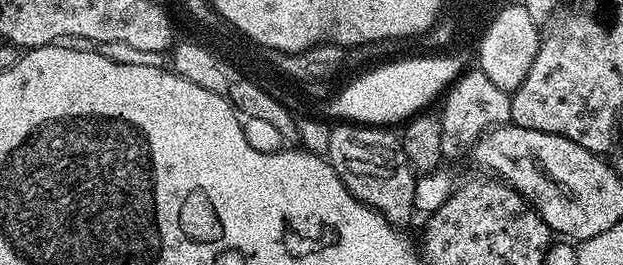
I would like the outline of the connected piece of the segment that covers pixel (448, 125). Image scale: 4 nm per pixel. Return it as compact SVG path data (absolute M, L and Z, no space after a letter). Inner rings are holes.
M481 70L463 71L462 75L450 85L445 93L446 105L440 111L442 129L440 130L440 146L443 157L462 156L473 149L474 143L489 132L497 128L499 124L509 124L510 119L510 97L511 93L500 90L488 74Z

